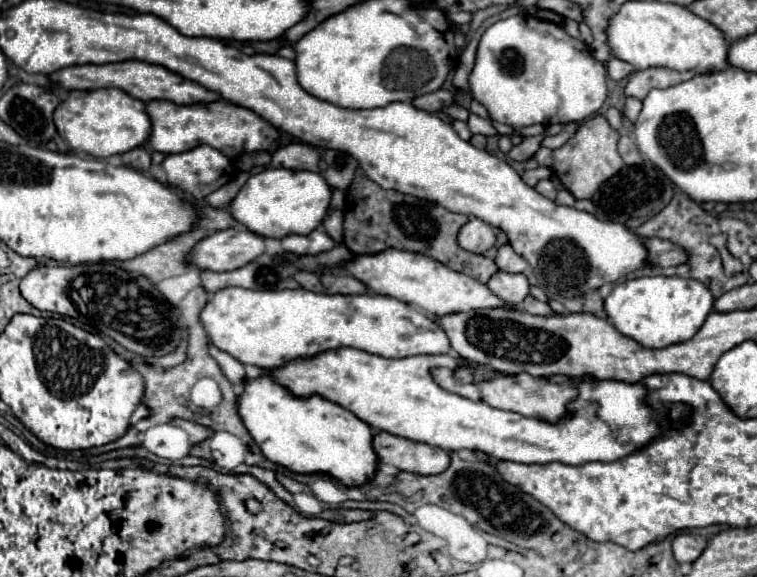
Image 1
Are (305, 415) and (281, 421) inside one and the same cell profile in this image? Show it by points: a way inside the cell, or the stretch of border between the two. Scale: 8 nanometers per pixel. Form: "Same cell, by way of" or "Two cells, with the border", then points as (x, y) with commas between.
Same cell, by way of (293, 415)

